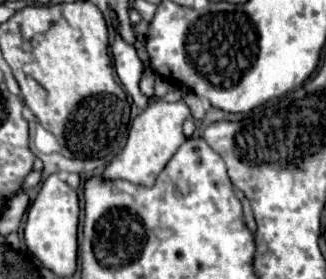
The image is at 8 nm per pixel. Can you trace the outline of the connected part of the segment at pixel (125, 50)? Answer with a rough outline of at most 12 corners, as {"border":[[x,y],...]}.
{"border":[[115,34],[111,52],[121,84],[141,110],[149,98],[139,90],[143,64],[135,48]]}

